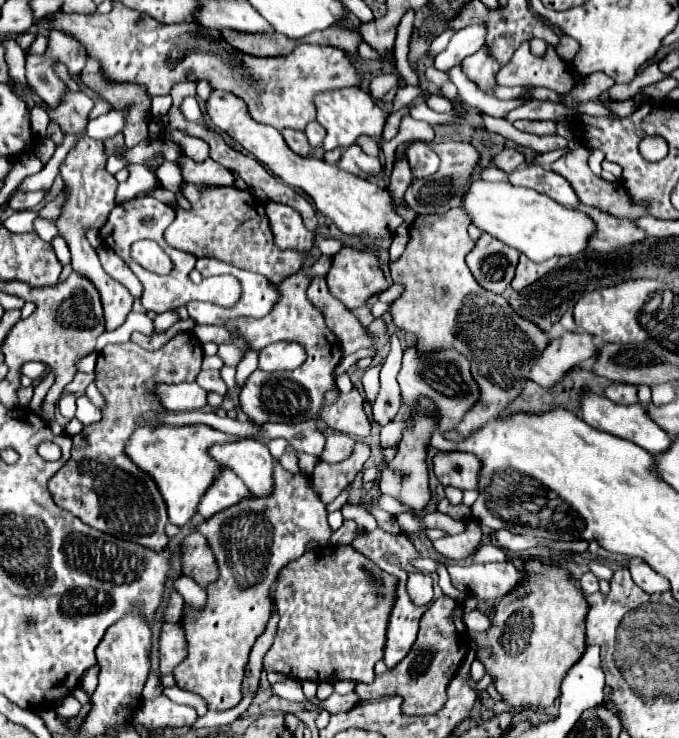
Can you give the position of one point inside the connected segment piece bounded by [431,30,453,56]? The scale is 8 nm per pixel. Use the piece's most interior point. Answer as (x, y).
(440, 42)

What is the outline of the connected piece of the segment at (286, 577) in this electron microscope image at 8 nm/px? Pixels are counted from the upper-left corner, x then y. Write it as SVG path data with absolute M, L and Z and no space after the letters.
M329 546L315 552L305 552L301 558L289 562L277 577L278 584L272 596L279 614L279 626L271 648L263 658L265 672L279 672L293 680L335 682L353 680L371 684L373 666L383 658L383 642L387 630L387 614L393 602L395 578L383 574L377 566L367 562L363 554L351 546Z

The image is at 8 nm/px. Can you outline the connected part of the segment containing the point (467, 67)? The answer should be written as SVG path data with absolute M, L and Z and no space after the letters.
M481 48L473 56L463 60L463 72L465 76L479 84L481 88L489 88L495 82L495 72L499 70L499 64Z

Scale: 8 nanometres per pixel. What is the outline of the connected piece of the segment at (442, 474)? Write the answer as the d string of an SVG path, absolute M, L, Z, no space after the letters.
M437 452L433 456L433 472L443 486L455 486L459 490L477 488L479 460L467 452Z

